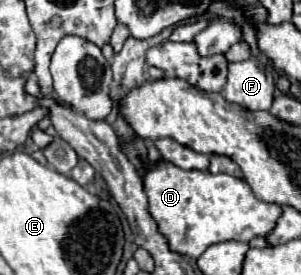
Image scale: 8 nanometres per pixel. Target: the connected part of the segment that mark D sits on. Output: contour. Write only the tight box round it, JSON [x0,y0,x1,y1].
[142,159,282,259]

